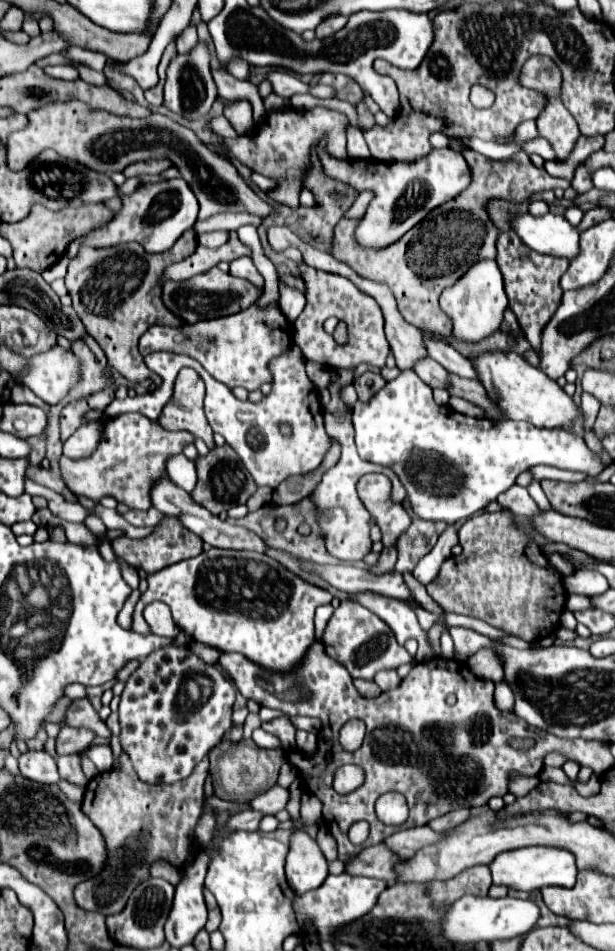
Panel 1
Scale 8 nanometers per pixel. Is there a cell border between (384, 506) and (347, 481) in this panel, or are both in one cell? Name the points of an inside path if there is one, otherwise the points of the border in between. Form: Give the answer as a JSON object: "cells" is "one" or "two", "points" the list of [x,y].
{"cells":"two","points":[[373,523],[370,512],[365,508],[360,496],[358,496],[357,483],[361,477],[370,473],[383,473],[389,477],[391,482]]}

